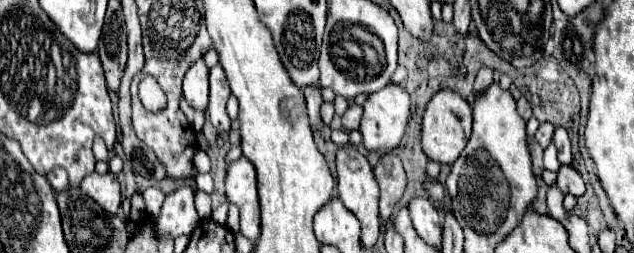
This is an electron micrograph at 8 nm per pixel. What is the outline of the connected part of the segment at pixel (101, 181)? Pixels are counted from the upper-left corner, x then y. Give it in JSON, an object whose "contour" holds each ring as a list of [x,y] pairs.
{"contour":[[[111,173],[87,175],[81,183],[81,191],[87,197],[91,197],[97,205],[101,205],[105,211],[109,211],[113,215],[117,213],[119,203],[121,203],[121,187],[119,187],[119,181]]]}

